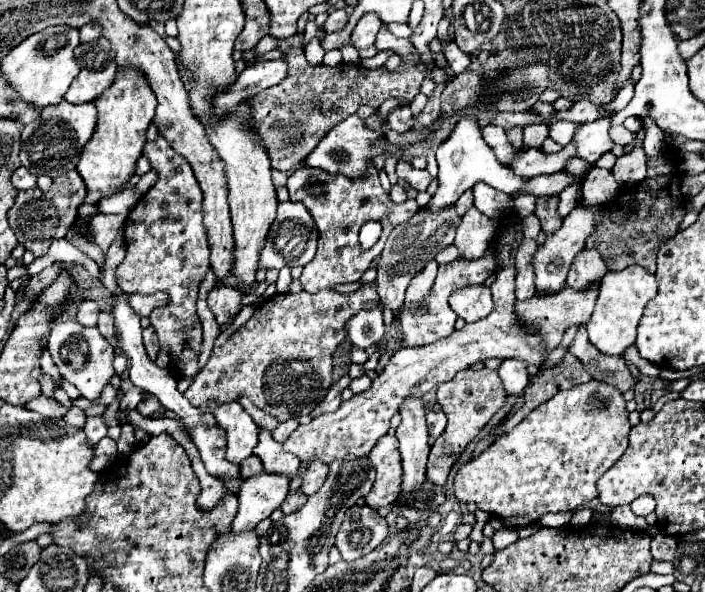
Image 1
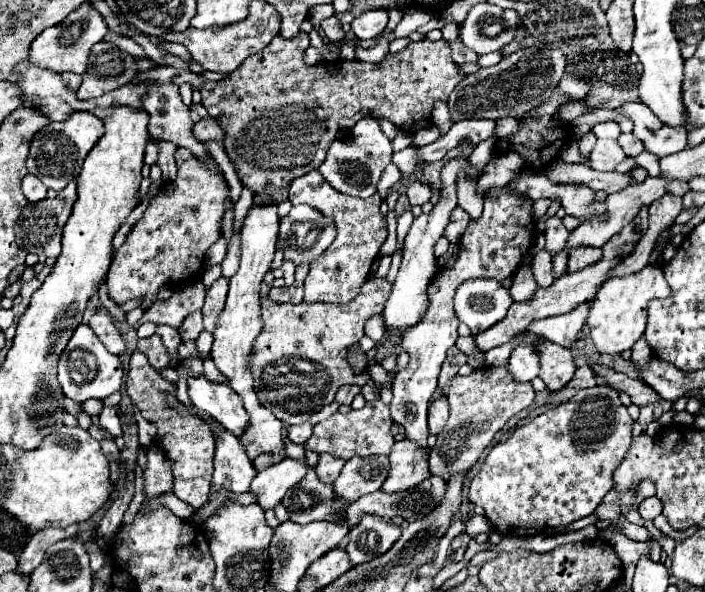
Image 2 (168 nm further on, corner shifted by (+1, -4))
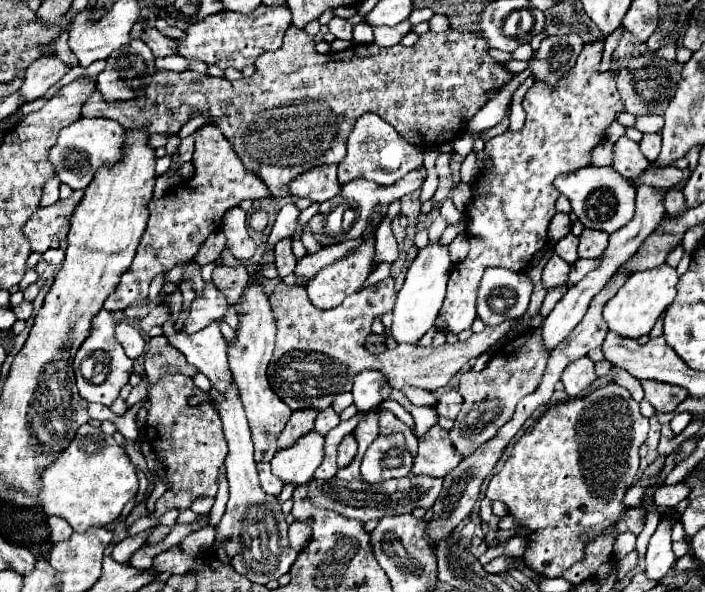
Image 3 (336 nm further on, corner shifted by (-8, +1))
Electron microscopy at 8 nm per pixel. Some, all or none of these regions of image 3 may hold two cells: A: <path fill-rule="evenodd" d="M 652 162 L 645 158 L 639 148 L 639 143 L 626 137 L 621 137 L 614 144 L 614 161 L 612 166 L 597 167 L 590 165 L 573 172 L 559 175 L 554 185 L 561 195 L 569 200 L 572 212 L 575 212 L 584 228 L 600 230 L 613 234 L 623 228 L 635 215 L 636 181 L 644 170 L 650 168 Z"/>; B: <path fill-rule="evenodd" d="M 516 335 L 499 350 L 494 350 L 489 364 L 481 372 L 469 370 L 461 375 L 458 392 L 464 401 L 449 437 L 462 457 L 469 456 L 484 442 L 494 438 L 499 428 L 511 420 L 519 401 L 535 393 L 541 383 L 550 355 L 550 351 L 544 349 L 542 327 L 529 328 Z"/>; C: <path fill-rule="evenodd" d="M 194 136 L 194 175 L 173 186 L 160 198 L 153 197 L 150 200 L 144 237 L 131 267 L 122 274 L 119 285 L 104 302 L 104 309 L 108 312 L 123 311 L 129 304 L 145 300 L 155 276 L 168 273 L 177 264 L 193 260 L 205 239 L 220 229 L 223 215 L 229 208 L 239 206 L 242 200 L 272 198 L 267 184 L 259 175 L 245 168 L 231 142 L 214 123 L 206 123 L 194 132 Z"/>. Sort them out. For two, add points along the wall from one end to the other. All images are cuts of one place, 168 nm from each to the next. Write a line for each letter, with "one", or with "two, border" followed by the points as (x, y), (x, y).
A: two, border (611, 166), (623, 175), (634, 184)
B: one
C: one

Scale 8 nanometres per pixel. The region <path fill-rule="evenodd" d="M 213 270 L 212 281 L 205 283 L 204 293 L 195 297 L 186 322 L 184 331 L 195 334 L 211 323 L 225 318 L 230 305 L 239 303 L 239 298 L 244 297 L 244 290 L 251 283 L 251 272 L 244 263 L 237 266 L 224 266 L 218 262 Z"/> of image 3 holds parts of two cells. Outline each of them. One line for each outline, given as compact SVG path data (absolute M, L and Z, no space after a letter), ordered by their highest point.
M218 262L216 267L213 270L212 282L227 297L228 304L236 306L239 303L239 298L244 297L244 290L252 282L251 272L244 263L237 266L224 266Z
M211 281L204 286L204 293L195 297L190 304L187 320L184 322L184 331L187 334L195 334L211 323L223 320L230 308L227 297L217 289L215 283Z

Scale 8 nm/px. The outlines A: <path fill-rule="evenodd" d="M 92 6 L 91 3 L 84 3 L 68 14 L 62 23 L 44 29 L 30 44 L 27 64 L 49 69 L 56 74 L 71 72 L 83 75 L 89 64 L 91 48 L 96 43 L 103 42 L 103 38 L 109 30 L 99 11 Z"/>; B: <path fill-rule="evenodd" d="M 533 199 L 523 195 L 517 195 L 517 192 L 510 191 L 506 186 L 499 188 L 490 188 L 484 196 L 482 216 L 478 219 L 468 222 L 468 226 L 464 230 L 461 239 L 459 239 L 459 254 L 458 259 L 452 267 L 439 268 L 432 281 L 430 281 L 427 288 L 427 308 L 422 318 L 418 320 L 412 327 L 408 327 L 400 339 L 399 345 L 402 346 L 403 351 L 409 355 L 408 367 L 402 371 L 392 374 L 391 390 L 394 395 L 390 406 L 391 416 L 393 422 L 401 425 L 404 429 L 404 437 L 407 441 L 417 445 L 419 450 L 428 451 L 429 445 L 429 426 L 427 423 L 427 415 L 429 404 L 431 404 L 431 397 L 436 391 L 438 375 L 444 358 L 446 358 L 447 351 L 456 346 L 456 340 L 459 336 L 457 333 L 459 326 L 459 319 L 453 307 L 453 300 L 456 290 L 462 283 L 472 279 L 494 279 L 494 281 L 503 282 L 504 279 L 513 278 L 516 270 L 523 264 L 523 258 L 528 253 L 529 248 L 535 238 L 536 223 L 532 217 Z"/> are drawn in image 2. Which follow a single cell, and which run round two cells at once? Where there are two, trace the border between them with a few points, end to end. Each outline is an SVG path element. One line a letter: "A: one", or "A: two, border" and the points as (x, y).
A: one
B: one

